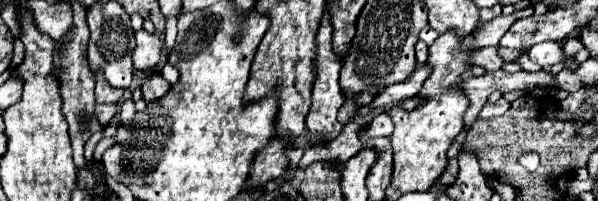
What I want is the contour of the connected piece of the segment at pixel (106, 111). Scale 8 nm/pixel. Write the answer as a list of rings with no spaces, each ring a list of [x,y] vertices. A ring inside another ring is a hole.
[[[113,103],[111,105],[97,105],[95,113],[103,125],[109,125],[109,121],[117,115],[117,105],[113,105]]]

